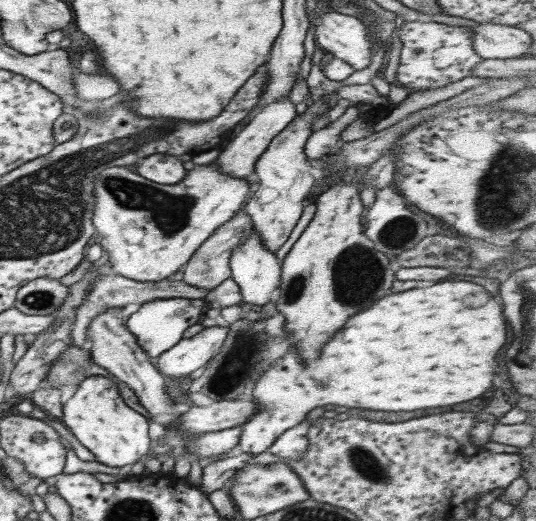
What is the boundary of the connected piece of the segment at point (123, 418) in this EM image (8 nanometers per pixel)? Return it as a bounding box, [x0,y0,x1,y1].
[61,375,151,470]

